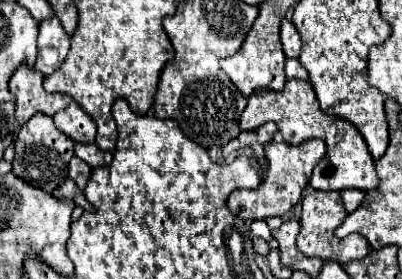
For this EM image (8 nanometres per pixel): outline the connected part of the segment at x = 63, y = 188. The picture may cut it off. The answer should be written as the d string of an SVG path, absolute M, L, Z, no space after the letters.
M67 178L55 192L53 192L55 198L71 198L77 206L81 206L83 210L89 210L89 202L85 200L85 196L79 192L79 188L75 186L75 182L71 178Z

